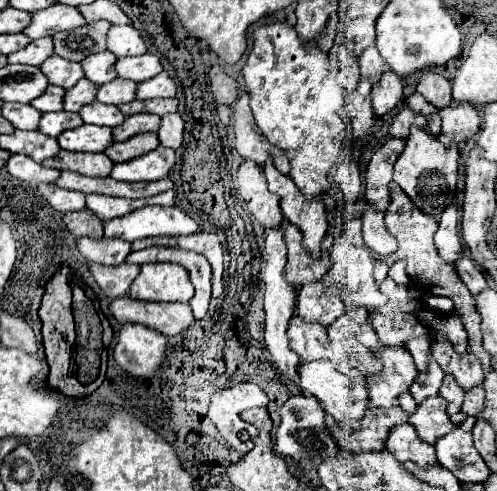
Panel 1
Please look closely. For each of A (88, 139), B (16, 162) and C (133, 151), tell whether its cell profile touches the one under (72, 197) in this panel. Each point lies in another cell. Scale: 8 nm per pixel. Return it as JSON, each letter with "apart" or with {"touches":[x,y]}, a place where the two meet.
{"A":"apart","B":{"touches":[46,182]},"C":"apart"}

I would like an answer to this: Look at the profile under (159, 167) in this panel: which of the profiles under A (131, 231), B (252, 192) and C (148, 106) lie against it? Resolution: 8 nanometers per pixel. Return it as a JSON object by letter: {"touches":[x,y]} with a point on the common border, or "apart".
{"A":"apart","B":"apart","C":"apart"}

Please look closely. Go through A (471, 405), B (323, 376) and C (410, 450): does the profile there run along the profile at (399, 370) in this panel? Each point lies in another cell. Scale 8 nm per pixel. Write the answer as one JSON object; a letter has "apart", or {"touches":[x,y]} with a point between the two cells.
{"A":"apart","B":{"touches":[368,395]},"C":"apart"}

